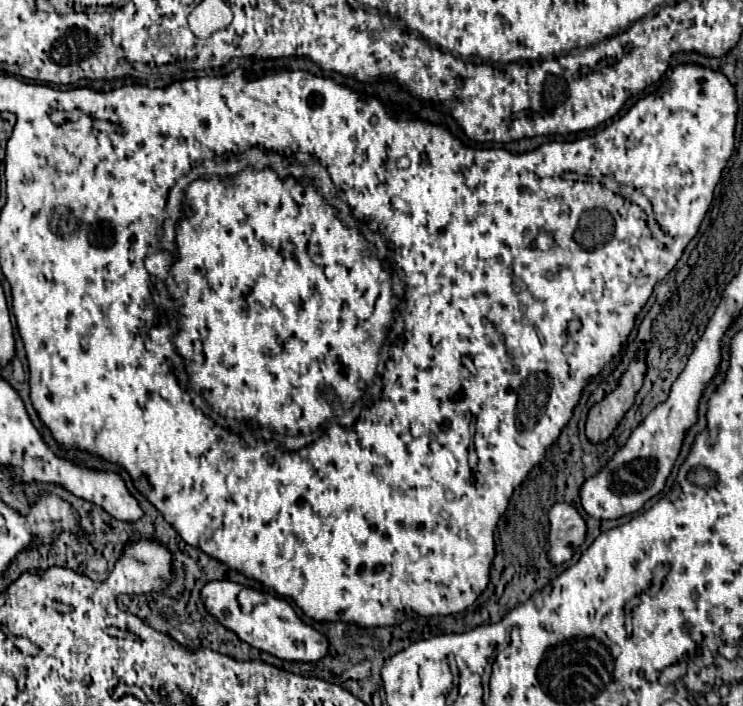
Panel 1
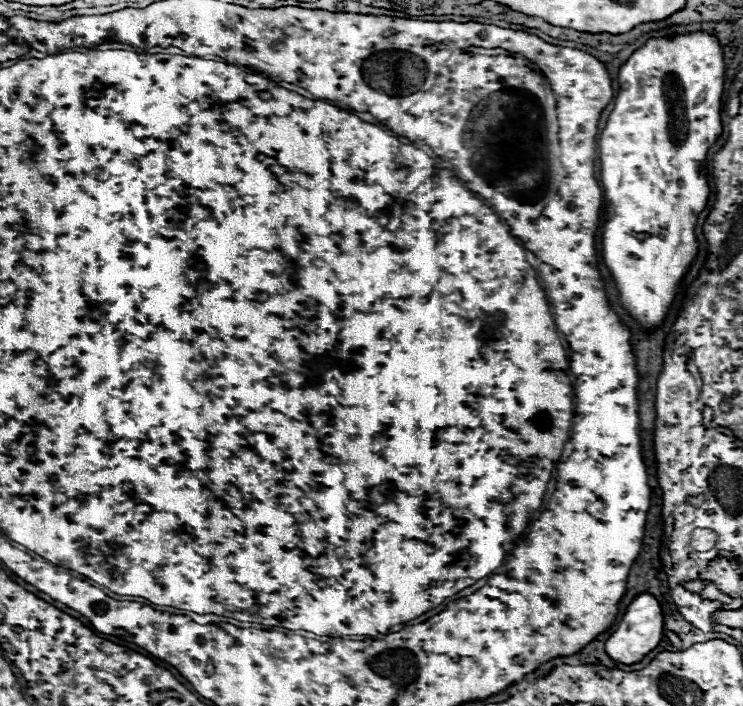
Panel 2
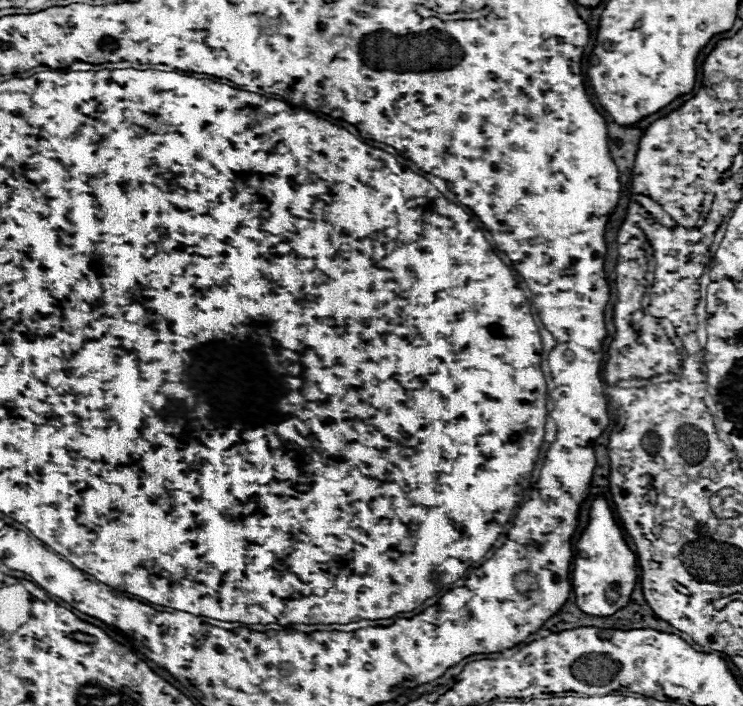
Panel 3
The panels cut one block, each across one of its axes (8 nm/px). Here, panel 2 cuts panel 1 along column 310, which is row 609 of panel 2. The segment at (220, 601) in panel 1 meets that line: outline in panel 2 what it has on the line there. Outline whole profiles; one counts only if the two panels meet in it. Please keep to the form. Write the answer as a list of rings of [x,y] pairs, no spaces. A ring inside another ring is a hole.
[[[640,594],[626,608],[626,614],[622,616],[618,628],[606,640],[606,654],[616,662],[636,664],[660,644],[662,634],[664,634],[664,622],[662,622],[662,608],[660,608],[658,600],[652,594]]]

